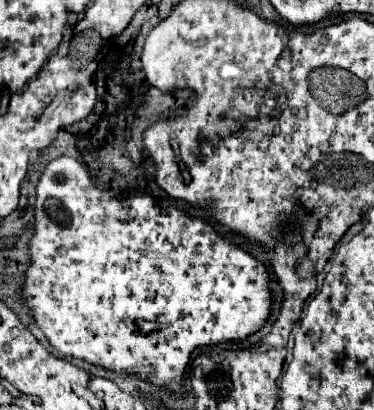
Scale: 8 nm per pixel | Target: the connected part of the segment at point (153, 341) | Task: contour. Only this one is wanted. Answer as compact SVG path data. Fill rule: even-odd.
M67 156L49 162L37 184L35 236L31 240L31 266L25 276L23 296L37 320L37 326L43 330L51 346L61 356L73 356L73 358L87 360L91 364L101 364L119 374L137 374L145 380L151 380L157 386L169 388L175 394L185 392L181 386L181 378L193 348L203 344L217 344L225 340L243 340L251 332L259 330L269 316L269 298L271 298L265 264L257 262L253 256L249 256L245 250L237 248L235 244L219 238L205 220L189 218L189 216L169 216L167 210L157 206L149 194L133 194L125 200L113 198L109 192L99 190L91 182L89 172L77 160L71 160Z

